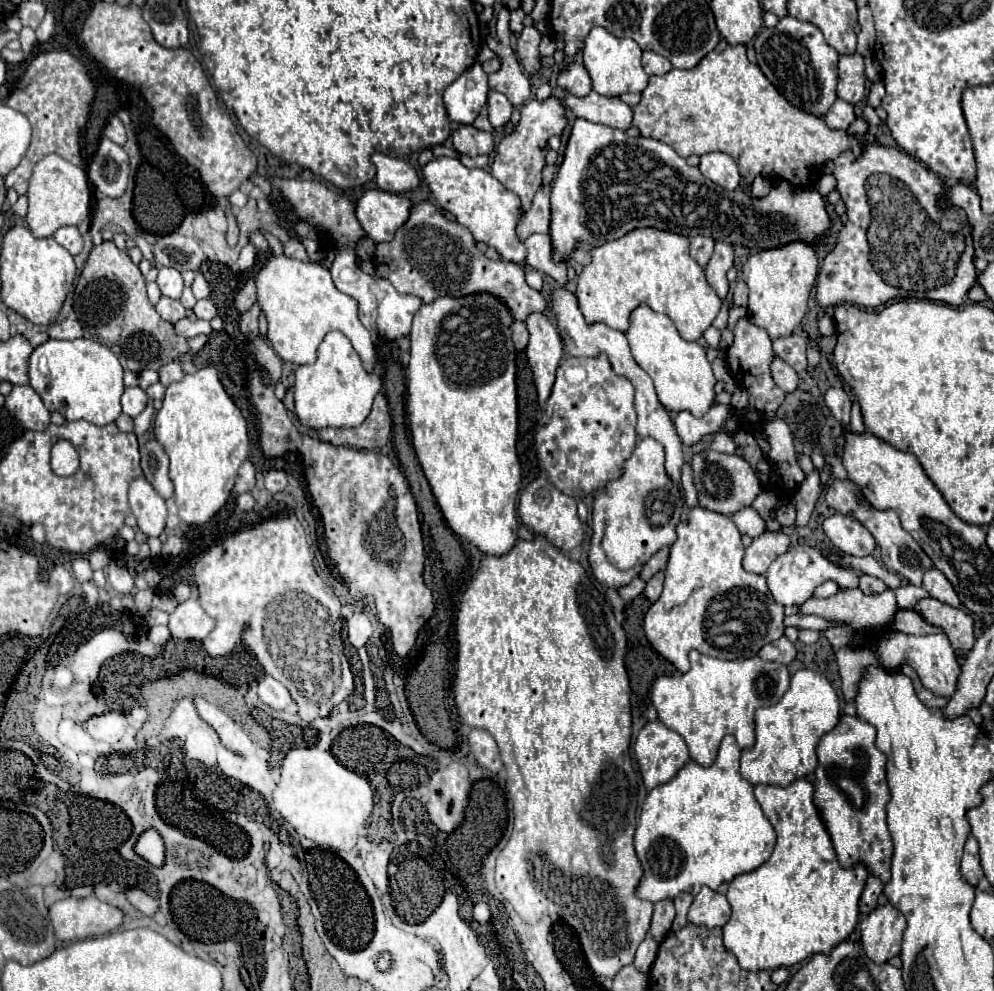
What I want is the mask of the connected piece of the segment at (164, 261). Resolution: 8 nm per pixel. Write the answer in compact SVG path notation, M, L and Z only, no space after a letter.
M174 232L174 238L160 236L152 242L152 254L158 266L170 266L178 272L184 270L198 270L200 264L206 260L198 240L190 236L182 236Z

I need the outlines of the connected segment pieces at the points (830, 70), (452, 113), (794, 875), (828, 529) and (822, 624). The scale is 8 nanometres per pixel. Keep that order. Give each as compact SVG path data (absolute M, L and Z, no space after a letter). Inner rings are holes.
M786 16L776 28L762 28L754 38L754 48L760 70L788 102L816 116L828 112L836 100L838 52L826 44L822 32L814 24Z
M476 62L444 90L444 104L450 120L458 124L472 124L480 114L480 108L486 104L488 92L488 74Z
M798 778L788 786L754 786L756 800L762 812L778 834L776 848L768 862L756 868L752 874L740 874L730 882L728 902L732 916L724 926L724 946L738 958L744 970L776 970L780 966L800 964L814 954L830 954L830 950L844 942L856 928L858 922L858 900L868 878L864 864L842 868L834 852L828 828L814 804L814 784L808 778Z
M834 514L824 520L824 532L836 548L850 556L870 556L876 548L874 536L854 518L844 514Z
M795 614L785 616L784 625L786 627L793 626L798 630L811 629L819 632L824 632L828 628L833 628L836 624L828 622L816 615Z

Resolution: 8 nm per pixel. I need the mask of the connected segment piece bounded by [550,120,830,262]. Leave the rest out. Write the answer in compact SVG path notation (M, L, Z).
M576 120L572 124L572 134L570 134L570 140L568 140L568 146L566 146L566 152L564 152L564 162L560 164L560 170L554 178L554 186L552 186L552 220L550 220L550 238L552 238L552 260L554 262L568 262L572 252L576 250L576 242L584 242L584 246L588 248L596 248L596 246L602 246L606 240L616 240L616 238L622 238L624 234L636 230L636 228L656 228L656 230L666 230L666 232L674 232L674 234L680 234L680 236L686 236L686 238L692 238L692 236L710 236L714 240L720 240L720 242L728 242L728 244L742 244L750 250L768 250L768 248L776 248L776 246L782 246L782 244L788 244L792 240L804 240L808 244L816 244L816 238L820 234L824 234L830 226L830 220L828 220L828 214L826 214L826 204L824 204L824 198L818 194L818 190L814 188L808 188L808 190L794 190L788 182L776 182L770 190L770 194L766 198L754 198L742 190L724 190L722 186L716 186L714 182L710 182L708 178L702 176L702 172L694 166L690 166L682 156L678 156L668 144L664 142L658 142L658 140L652 140L652 138L630 138L626 136L626 132L622 130L614 130L610 126L600 126L600 124L592 124L592 122L586 122L586 120Z

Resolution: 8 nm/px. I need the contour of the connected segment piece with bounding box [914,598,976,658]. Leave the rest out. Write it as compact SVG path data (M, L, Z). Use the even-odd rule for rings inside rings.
M934 598L920 600L914 606L914 610L920 612L930 624L944 628L958 658L966 658L970 654L976 642L976 634L974 634L974 618L966 610L952 608Z

